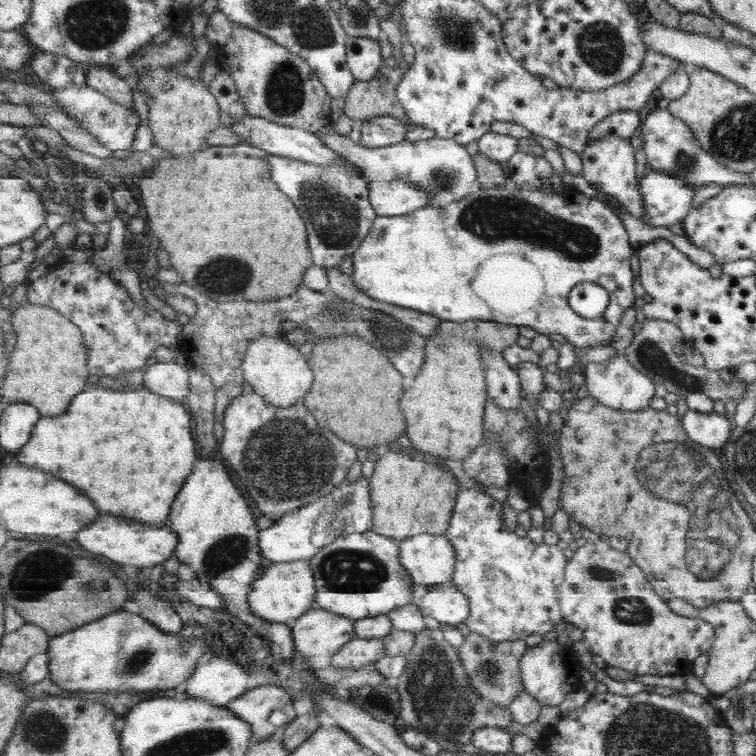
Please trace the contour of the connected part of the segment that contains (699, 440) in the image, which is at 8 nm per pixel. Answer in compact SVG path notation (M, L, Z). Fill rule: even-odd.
M681 408L678 416L680 425L691 442L713 450L719 450L724 445L732 429L724 416L714 412L705 414Z

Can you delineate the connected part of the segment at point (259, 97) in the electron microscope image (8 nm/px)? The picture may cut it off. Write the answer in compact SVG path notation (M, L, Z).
M240 24L234 25L231 39L223 46L227 73L232 76L237 84L238 93L244 99L245 107L250 115L267 118L277 124L285 126L301 127L303 130L316 133L325 125L332 123L331 98L325 84L317 77L309 62L289 49L277 44L273 39L251 30Z

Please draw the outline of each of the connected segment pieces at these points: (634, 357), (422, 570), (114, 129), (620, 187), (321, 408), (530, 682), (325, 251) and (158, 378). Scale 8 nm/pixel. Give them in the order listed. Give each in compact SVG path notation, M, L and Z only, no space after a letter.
M647 320L641 323L639 333L633 335L632 341L629 342L624 350L627 362L632 367L650 378L652 382L662 384L666 392L676 394L680 401L690 392L698 392L711 398L711 400L721 400L725 403L732 399L735 404L740 401L740 398L745 394L746 382L736 379L734 376L729 382L721 380L717 371L707 370L703 366L692 366L689 363L681 362L680 358L673 353L673 346L683 345L682 332L673 324L661 320Z
M417 534L399 542L401 565L413 583L428 588L447 583L455 570L457 554L445 534Z
M87 84L60 89L52 88L49 91L63 105L63 109L65 109L65 113L69 113L69 117L76 119L85 130L92 132L109 150L129 150L133 146L136 132L141 126L141 118L137 116L135 110L129 110L129 108L113 102L109 95L103 94Z
M613 134L598 136L585 144L585 148L578 157L582 162L580 176L594 188L600 196L608 199L619 208L635 216L644 219L644 208L642 208L641 195L635 186L635 162L633 159L634 149L629 144L629 139L619 138Z
M355 334L319 338L314 341L308 361L314 372L314 383L311 391L303 396L303 405L307 406L309 413L321 422L321 427L345 438L345 442L357 444L358 448L363 446L365 449L371 449L373 446L377 448L397 440L407 430L405 416L397 404L399 398L403 396L403 378L405 377L401 376L401 371L387 358L385 351L379 350L371 342Z
M541 641L537 645L526 646L518 662L522 690L532 696L541 707L557 707L565 694L580 686L581 665L577 662L571 646L559 645L555 641Z
M269 155L266 161L271 165L271 177L273 181L277 182L279 190L285 192L293 202L297 202L297 208L305 216L304 221L308 230L309 246L312 250L314 264L325 268L338 268L339 264L343 262L343 258L347 258L347 256L352 258L370 233L373 223L378 217L369 198L370 189L367 181L359 176L358 168L345 163L335 163L324 167L317 163L303 162L281 155Z
M171 360L149 366L146 370L144 386L157 394L185 401L186 396L190 393L187 364L180 366Z

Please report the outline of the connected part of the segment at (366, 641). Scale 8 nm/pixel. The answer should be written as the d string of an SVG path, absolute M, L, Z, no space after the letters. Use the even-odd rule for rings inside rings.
M356 637L334 654L332 666L337 669L359 670L376 664L386 656L385 643L382 639Z

